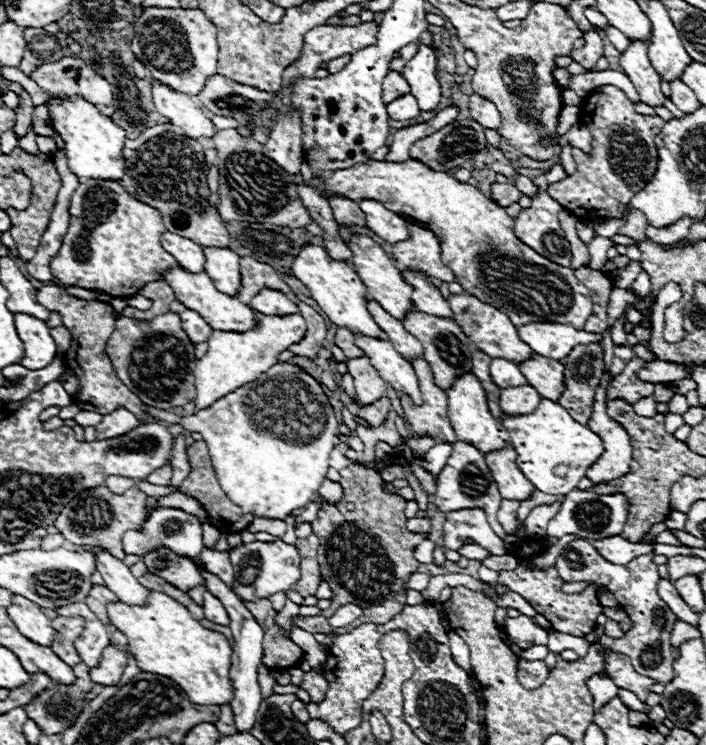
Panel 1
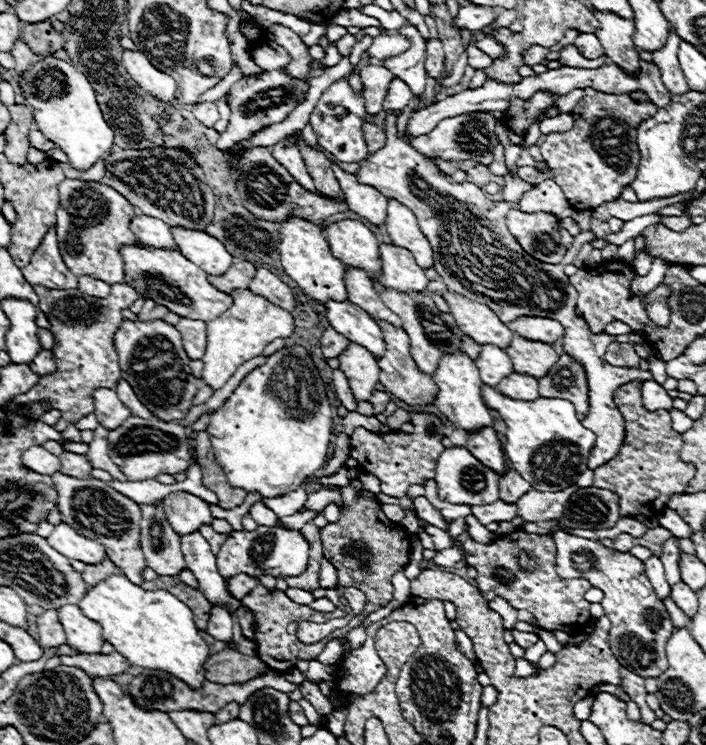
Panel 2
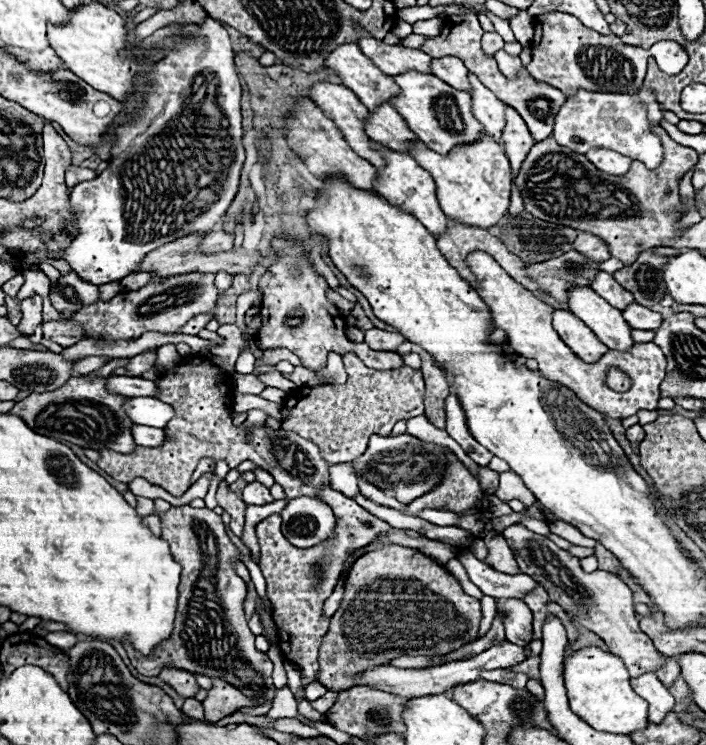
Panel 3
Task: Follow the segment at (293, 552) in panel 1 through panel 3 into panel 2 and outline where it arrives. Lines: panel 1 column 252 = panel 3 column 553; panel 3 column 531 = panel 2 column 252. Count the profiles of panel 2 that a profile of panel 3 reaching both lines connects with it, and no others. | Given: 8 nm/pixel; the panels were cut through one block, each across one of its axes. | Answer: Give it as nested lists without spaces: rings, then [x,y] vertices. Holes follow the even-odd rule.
[[[258,526],[254,532],[232,530],[228,534],[228,540],[216,554],[216,562],[224,578],[236,576],[240,572],[252,574],[254,578],[258,578],[260,574],[286,578],[286,576],[298,576],[304,572],[308,562],[308,550],[310,550],[310,544],[304,540],[300,530],[288,530],[282,526]]]

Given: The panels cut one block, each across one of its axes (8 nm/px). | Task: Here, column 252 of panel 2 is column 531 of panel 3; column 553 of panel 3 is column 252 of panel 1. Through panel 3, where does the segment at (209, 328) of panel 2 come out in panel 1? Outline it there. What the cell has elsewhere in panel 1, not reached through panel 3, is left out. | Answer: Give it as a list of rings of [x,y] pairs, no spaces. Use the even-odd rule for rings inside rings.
[[[256,312],[258,326],[246,332],[220,332],[214,330],[208,338],[208,352],[196,362],[194,368],[194,382],[196,382],[196,410],[208,408],[214,400],[234,392],[236,388],[252,382],[258,378],[258,374],[266,372],[270,366],[274,366],[276,354],[286,350],[290,344],[302,340],[306,332],[306,322],[300,314],[288,314],[288,316],[266,316]]]

